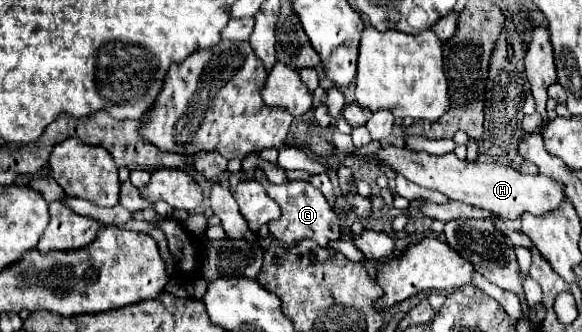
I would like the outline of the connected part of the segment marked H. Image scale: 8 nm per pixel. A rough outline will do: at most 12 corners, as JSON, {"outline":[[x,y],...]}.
{"outline":[[380,148],[372,160],[500,218],[566,200],[554,178],[504,164]]}

